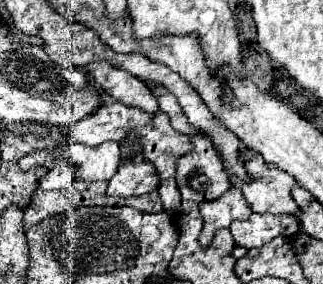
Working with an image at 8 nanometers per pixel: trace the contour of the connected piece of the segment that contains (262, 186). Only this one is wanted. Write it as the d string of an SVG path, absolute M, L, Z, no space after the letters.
M248 150L242 158L250 174L250 182L246 186L240 186L240 182L236 182L236 188L242 190L250 208L254 212L256 208L266 208L266 212L270 214L298 216L300 208L296 206L290 194L296 180L284 170L272 164L266 164L264 158L260 158L260 154L254 154L252 150Z

